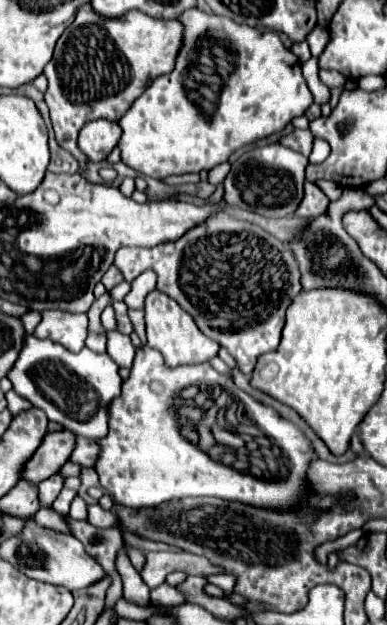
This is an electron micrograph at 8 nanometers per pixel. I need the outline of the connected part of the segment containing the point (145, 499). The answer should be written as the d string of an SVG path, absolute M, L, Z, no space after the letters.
M140 347L138 349L138 353L136 353L136 359L134 359L134 365L132 365L132 369L130 369L130 377L122 383L122 397L118 397L118 399L114 399L114 407L110 407L110 431L108 431L108 435L106 435L106 439L100 439L98 443L100 443L100 447L102 447L102 453L100 453L100 459L98 459L98 463L96 463L96 471L98 471L98 475L100 475L100 485L120 503L120 505L124 505L124 507L134 507L134 509L144 509L144 507L156 507L156 505L160 505L160 503L166 503L166 501L172 501L172 499L184 499L184 497L216 497L216 499L222 499L222 501L238 501L238 503L244 503L244 505L252 505L252 507L258 507L258 509L266 509L266 511L276 511L276 513L294 513L298 519L302 519L302 517L308 517L308 515L320 515L320 513L328 513L332 507L336 507L336 505L346 505L346 503L350 503L350 501L354 501L354 495L352 493L342 493L342 495L316 495L312 489L310 489L310 481L308 481L308 467L310 467L310 463L312 463L312 459L316 457L314 455L314 447L312 447L312 443L308 441L308 437L292 423L292 421L288 421L288 419L284 419L284 417L280 417L280 413L278 411L274 411L272 407L268 407L268 405L262 405L262 403L258 403L258 401L250 401L252 405L250 405L250 409L246 411L246 417L250 417L254 423L256 423L256 427L258 427L258 433L260 435L254 435L254 439L260 439L262 437L262 445L264 445L264 453L262 453L262 459L260 459L260 463L254 463L256 459L252 459L252 453L250 453L250 459L248 459L248 465L246 465L246 469L242 469L242 471L238 471L238 467L234 465L224 465L224 463L220 463L220 461L214 461L208 453L204 453L202 449L198 449L192 441L188 441L184 435L182 435L182 429L180 429L180 423L178 423L178 419L176 419L176 413L174 413L174 399L176 399L176 393L180 393L182 389L186 389L186 387L190 387L190 385L220 385L220 387L224 387L226 391L234 391L234 383L232 383L232 379L228 377L228 375L220 375L220 373L216 373L208 363L198 363L198 365L180 365L180 367L168 367L166 363L164 363L164 359L162 359L162 355L158 353L158 351L154 351L154 349L150 349L150 347Z

